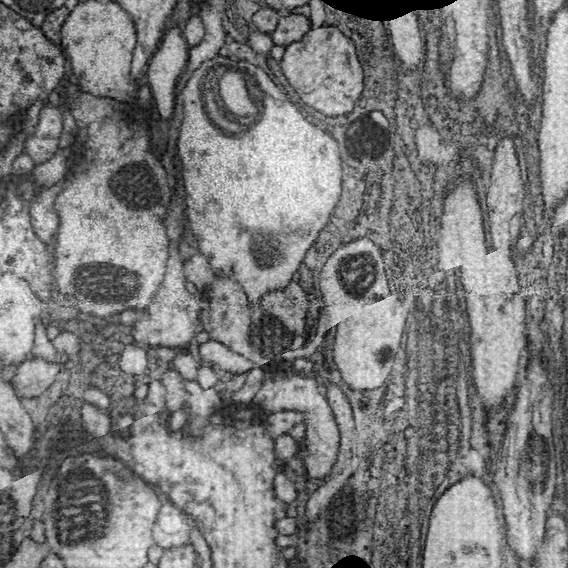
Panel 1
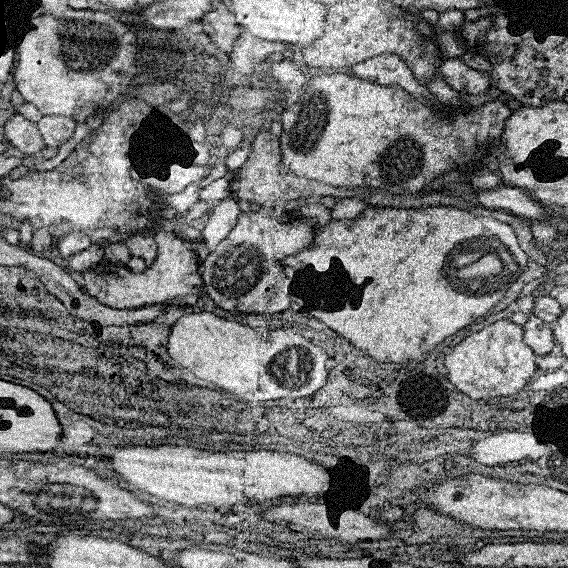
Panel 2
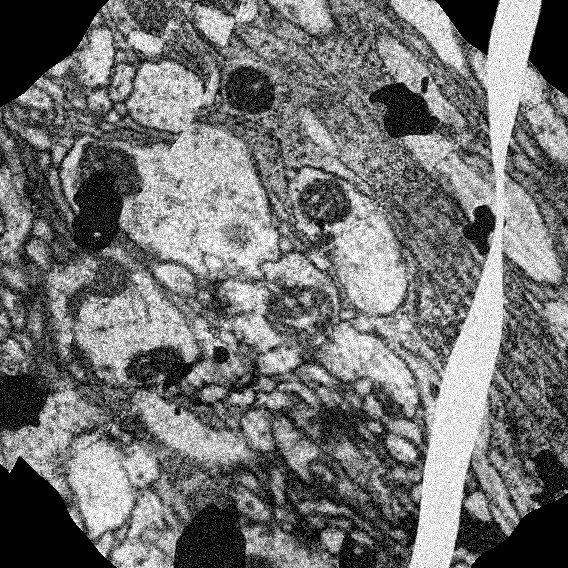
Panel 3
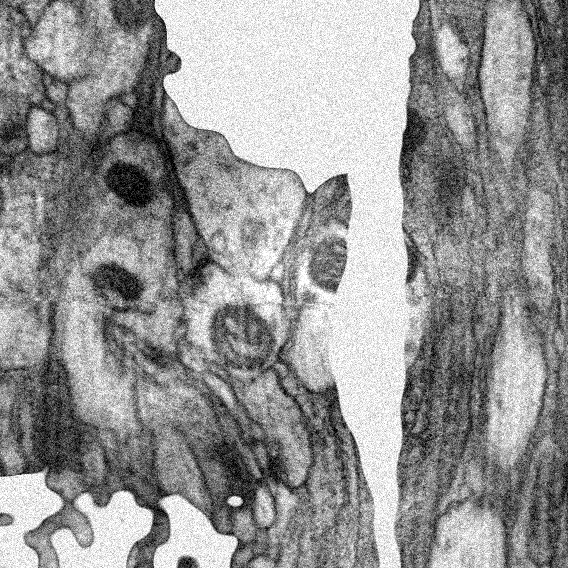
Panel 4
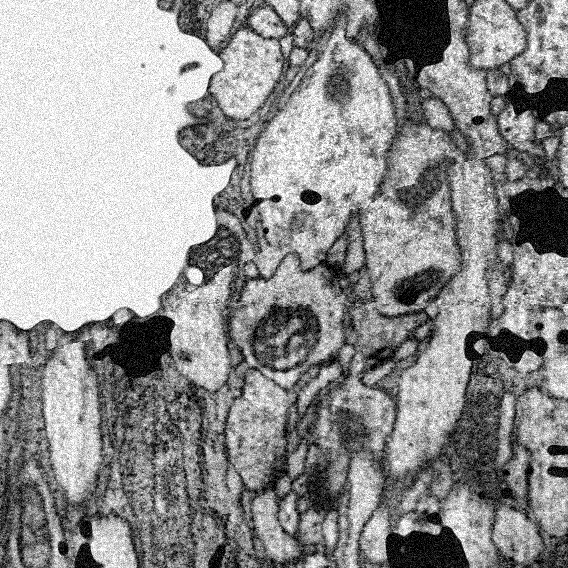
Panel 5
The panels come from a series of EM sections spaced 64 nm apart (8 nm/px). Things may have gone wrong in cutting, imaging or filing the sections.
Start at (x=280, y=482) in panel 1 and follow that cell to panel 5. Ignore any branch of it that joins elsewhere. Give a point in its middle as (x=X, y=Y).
(x=288, y=518)

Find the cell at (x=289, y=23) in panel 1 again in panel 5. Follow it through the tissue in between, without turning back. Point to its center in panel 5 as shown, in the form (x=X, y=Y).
(x=264, y=21)

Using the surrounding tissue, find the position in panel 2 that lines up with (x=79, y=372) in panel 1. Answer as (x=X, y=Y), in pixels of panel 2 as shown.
(x=226, y=80)

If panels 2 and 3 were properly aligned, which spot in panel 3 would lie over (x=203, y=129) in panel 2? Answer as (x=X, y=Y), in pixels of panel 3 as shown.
(x=228, y=437)

